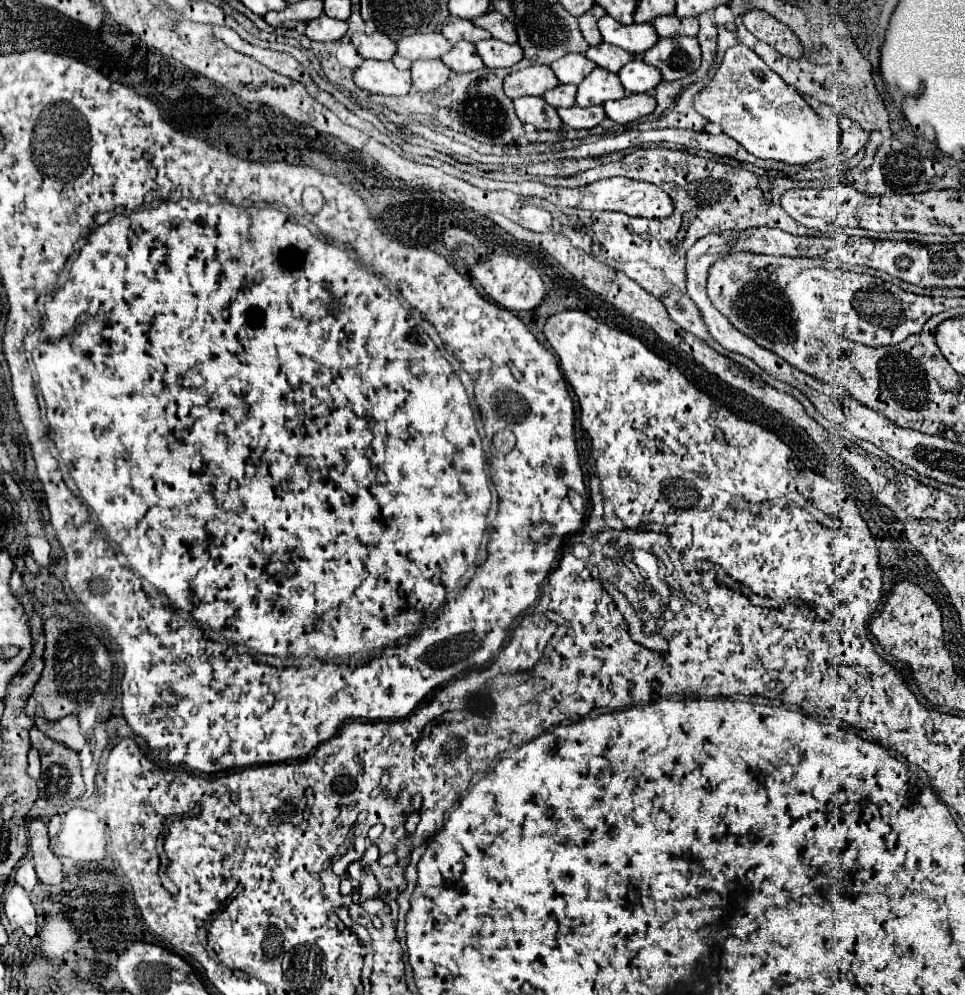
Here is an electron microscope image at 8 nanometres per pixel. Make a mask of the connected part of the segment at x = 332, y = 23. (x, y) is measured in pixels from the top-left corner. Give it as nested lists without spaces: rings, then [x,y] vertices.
[[[323,15],[319,19],[309,21],[305,33],[311,41],[321,41],[321,43],[339,41],[347,33],[347,21],[339,21],[339,19],[331,19]]]

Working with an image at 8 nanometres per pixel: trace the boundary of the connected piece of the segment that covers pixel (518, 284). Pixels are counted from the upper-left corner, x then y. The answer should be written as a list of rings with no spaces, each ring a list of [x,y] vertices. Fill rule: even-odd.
[[[489,255],[485,259],[485,275],[475,275],[475,279],[481,283],[485,293],[499,305],[509,311],[529,311],[535,309],[545,295],[543,281],[535,267],[521,259],[521,257],[511,257],[511,255]]]

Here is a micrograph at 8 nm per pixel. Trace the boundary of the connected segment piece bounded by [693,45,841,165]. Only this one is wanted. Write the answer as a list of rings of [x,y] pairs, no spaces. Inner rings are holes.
[[[735,45],[727,49],[717,75],[695,95],[695,109],[717,123],[725,135],[741,143],[749,153],[761,159],[807,165],[833,153],[841,143],[841,133],[829,129],[807,101],[771,71],[749,47]]]

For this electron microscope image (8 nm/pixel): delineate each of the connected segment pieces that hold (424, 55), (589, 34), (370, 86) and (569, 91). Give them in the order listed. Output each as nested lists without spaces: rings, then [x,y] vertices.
[[[429,33],[429,35],[411,35],[403,37],[397,43],[399,51],[397,55],[407,59],[439,59],[449,49],[453,49],[453,43],[447,41],[441,33]]]
[[[593,5],[587,13],[583,13],[579,17],[579,27],[581,27],[581,33],[583,37],[587,39],[589,45],[599,45],[603,41],[599,29],[597,29],[597,21],[605,15],[605,9],[601,9],[599,5]]]
[[[367,59],[355,73],[355,83],[369,93],[379,95],[407,95],[413,87],[411,71],[401,71],[393,61],[371,61]]]
[[[559,85],[553,91],[545,93],[543,99],[553,107],[573,107],[575,105],[575,93],[577,93],[575,85]]]

